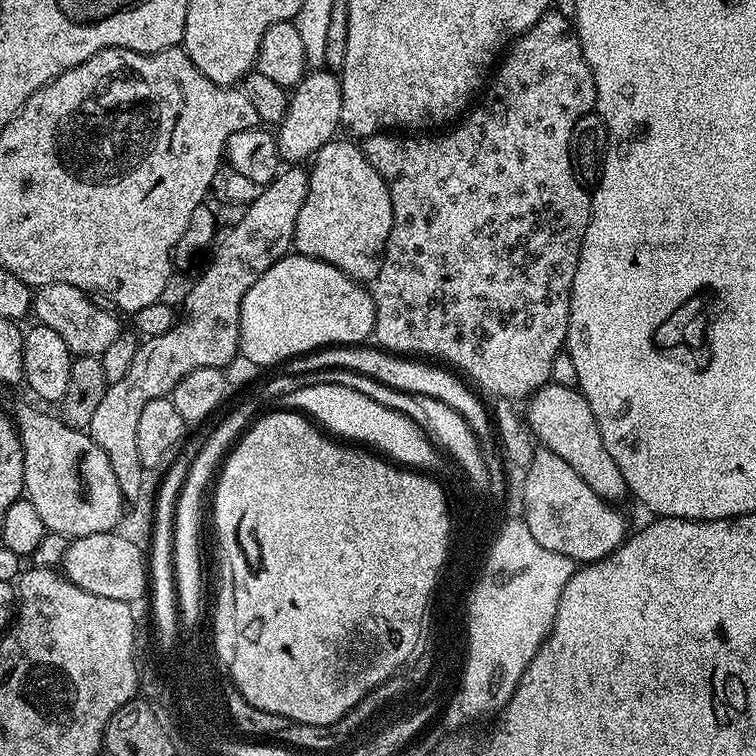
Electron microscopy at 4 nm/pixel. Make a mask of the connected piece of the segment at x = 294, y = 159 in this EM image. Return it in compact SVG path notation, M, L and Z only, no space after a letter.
M332 70L309 71L299 84L291 89L286 118L282 118L274 132L281 161L296 166L315 156L319 148L334 139L339 133L336 131L341 131L341 118L342 86L339 75Z

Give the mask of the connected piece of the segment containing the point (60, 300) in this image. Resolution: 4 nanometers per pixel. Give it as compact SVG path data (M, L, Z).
M41 284L35 289L32 308L34 316L36 312L35 319L55 330L76 356L99 357L119 338L122 325L115 311L107 312L92 300L95 299L89 293L69 284Z

